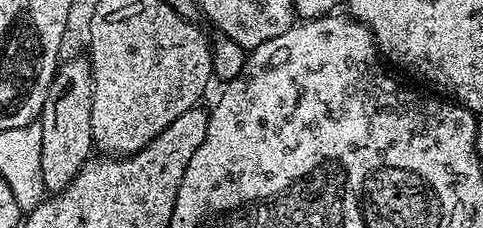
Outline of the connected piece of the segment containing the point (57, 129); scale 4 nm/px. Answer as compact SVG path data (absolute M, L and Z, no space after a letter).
M87 57L72 58L61 61L56 67L56 74L46 96L46 104L39 116L39 124L42 128L42 180L45 191L55 192L64 190L78 176L78 172L84 167L94 154L92 141L92 129L90 128L90 108L92 107L92 64Z

